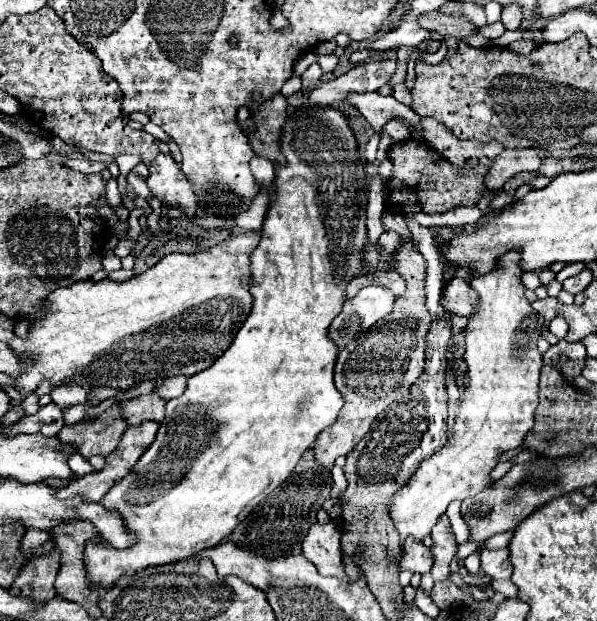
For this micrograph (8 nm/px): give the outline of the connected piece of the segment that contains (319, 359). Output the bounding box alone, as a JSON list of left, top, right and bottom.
[85,107,369,589]

